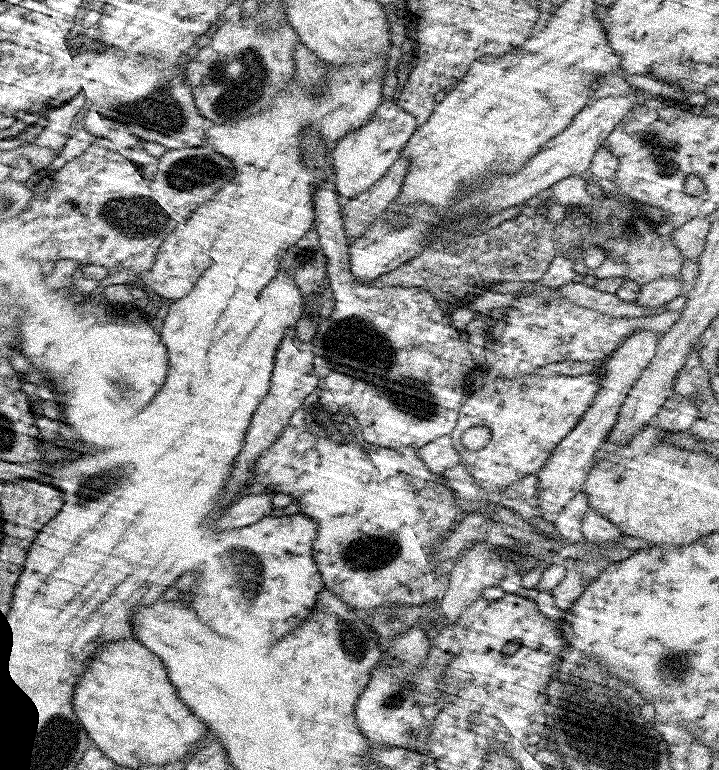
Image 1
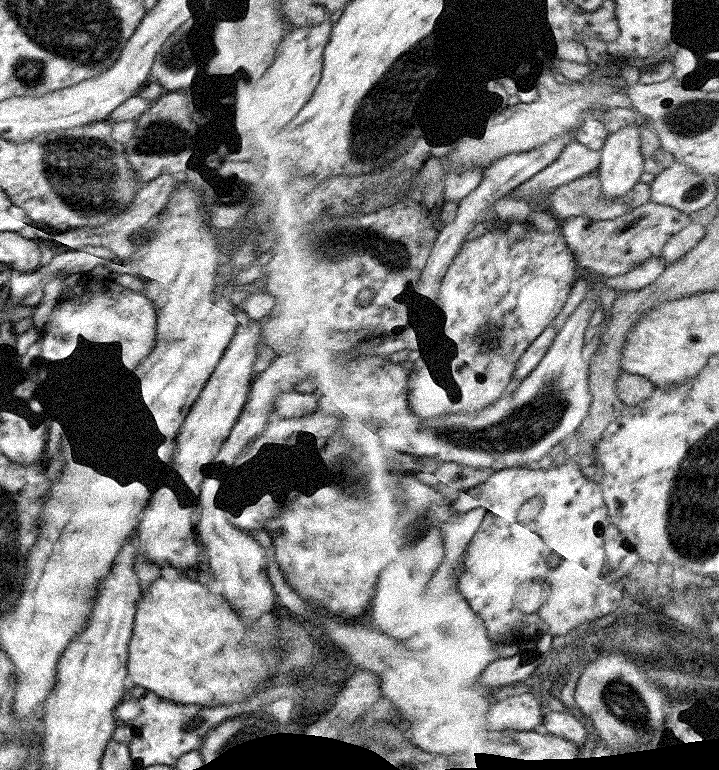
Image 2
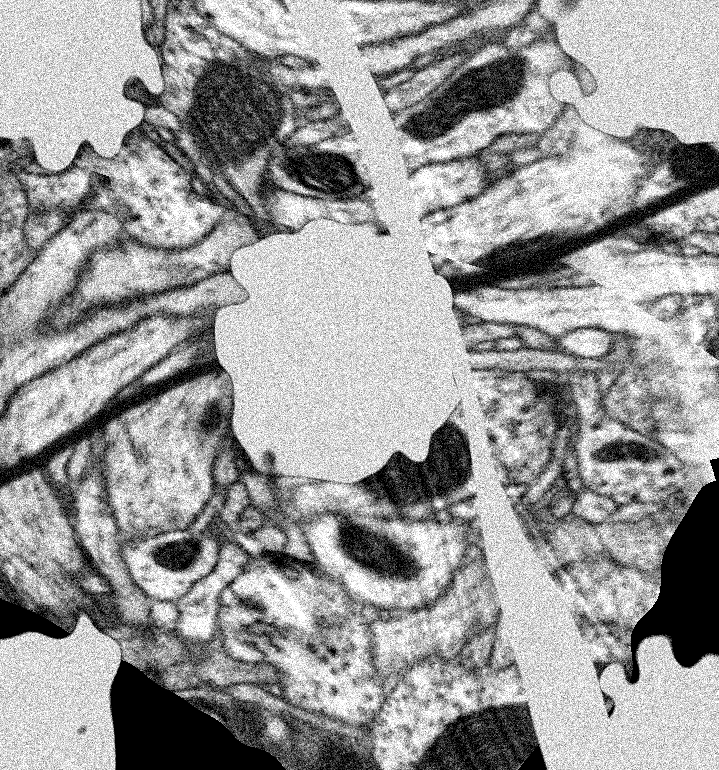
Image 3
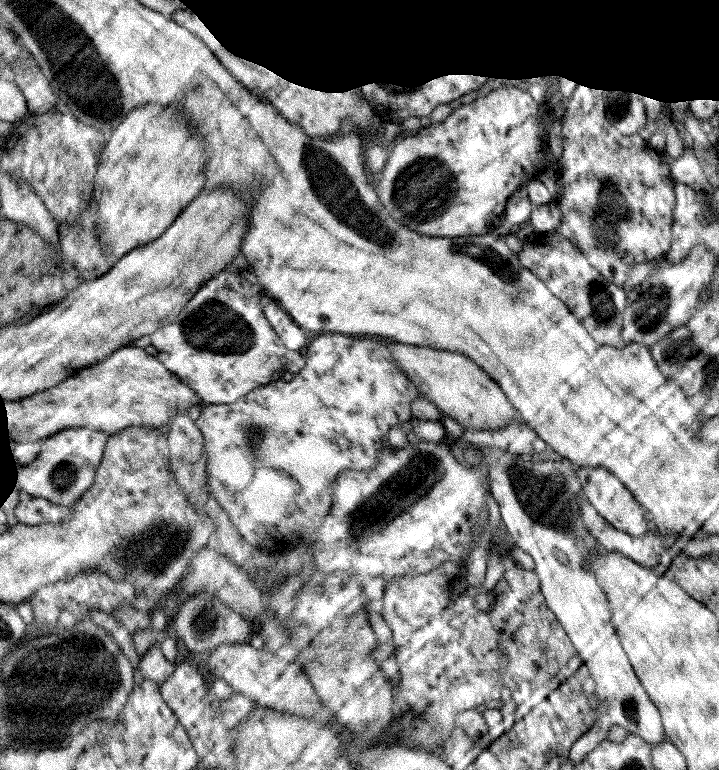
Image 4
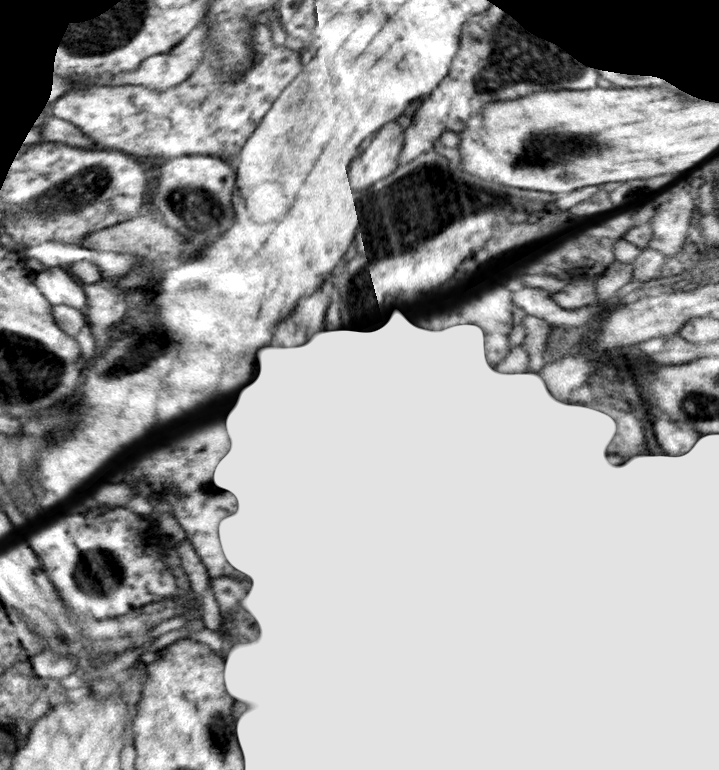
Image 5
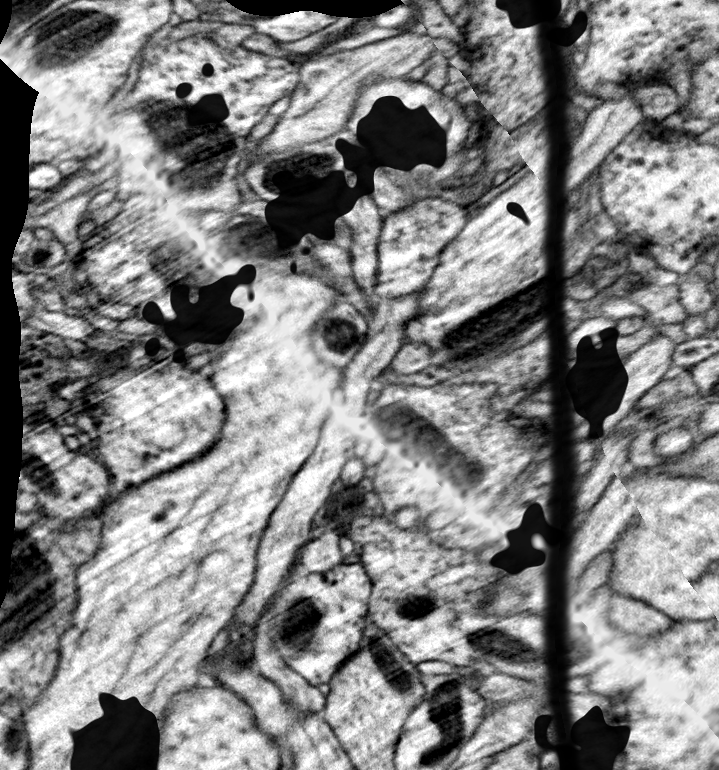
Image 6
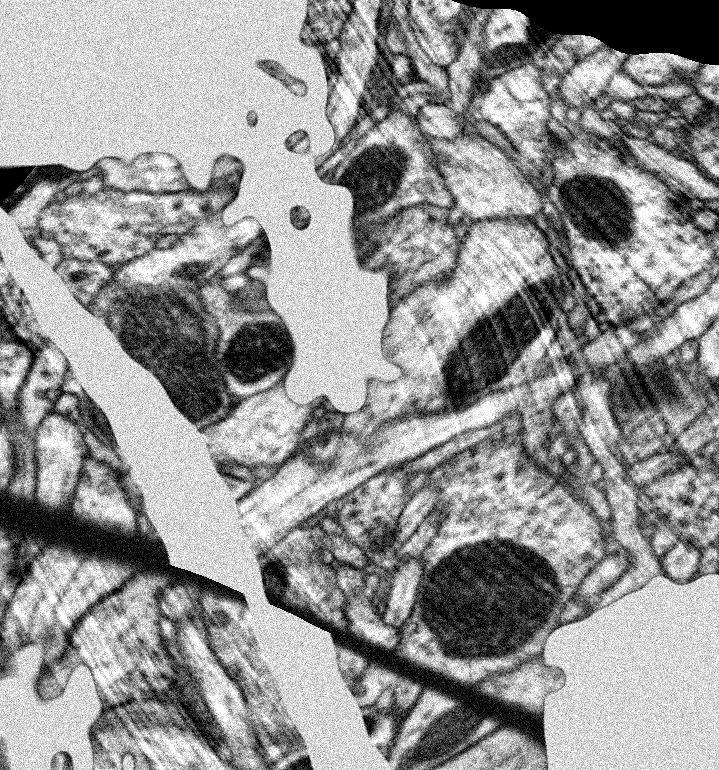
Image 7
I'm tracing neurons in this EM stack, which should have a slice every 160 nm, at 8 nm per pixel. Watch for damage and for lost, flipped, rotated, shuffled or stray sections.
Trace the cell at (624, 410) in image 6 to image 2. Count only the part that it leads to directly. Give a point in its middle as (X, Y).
(621, 165)

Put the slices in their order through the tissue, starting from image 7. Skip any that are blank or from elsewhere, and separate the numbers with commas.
7, 3, 2, 6, 1, 4, 5

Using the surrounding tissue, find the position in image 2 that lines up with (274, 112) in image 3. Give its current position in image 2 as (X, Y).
(130, 171)

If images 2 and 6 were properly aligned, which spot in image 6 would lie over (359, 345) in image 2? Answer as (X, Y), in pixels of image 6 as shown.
(431, 549)

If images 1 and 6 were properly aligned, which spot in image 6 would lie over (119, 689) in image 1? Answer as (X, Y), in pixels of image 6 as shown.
(176, 725)

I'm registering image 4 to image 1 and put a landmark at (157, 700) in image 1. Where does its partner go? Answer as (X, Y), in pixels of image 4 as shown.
(129, 228)

